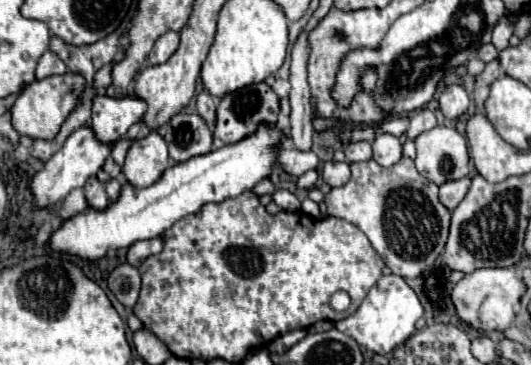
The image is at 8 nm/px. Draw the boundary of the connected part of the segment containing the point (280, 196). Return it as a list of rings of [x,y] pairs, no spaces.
[[[280,189],[280,191],[276,191],[276,193],[272,195],[272,199],[274,199],[274,203],[276,203],[280,209],[284,209],[284,211],[298,211],[298,209],[300,209],[300,201],[298,201],[296,195],[290,193],[290,191]]]

